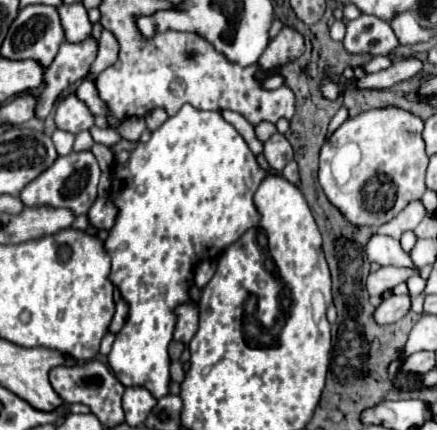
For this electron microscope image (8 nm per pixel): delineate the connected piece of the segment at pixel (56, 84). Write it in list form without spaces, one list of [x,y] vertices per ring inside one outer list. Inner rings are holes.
[[[93,37],[83,39],[83,43],[63,43],[55,61],[47,67],[45,73],[45,87],[35,105],[35,117],[45,119],[55,99],[65,93],[67,89],[75,87],[77,81],[85,79],[91,63],[97,57],[97,41]]]

